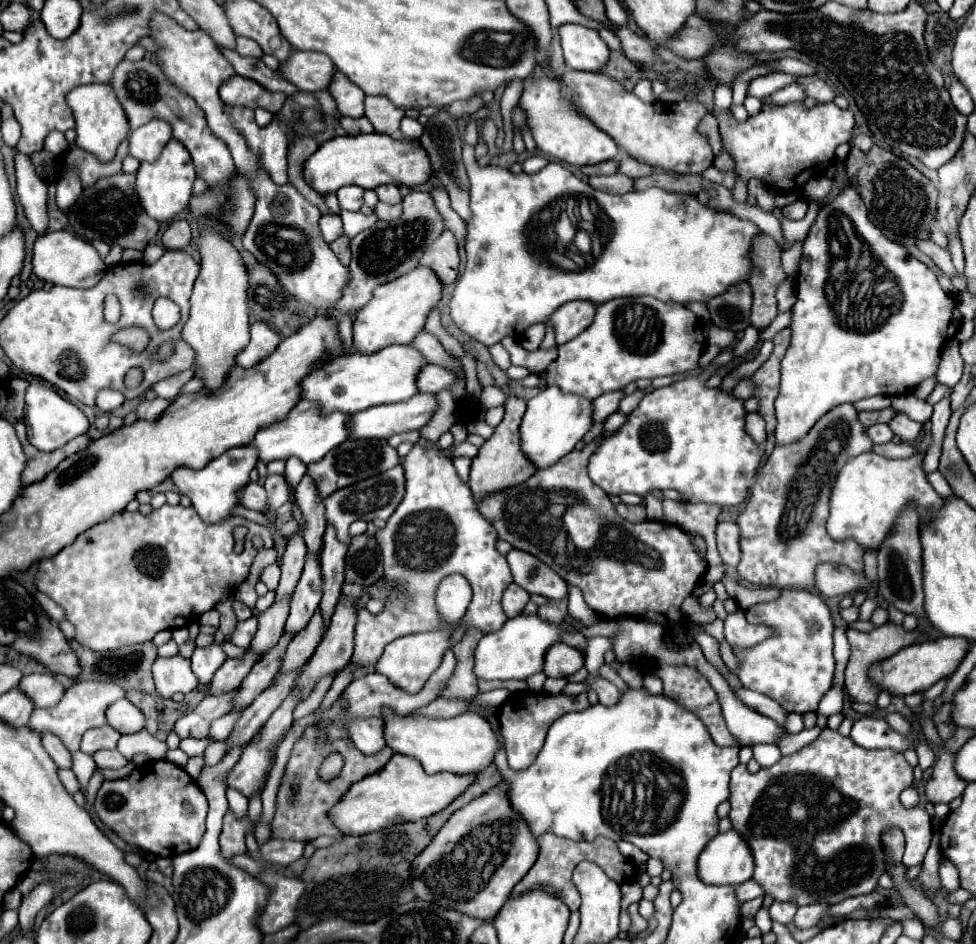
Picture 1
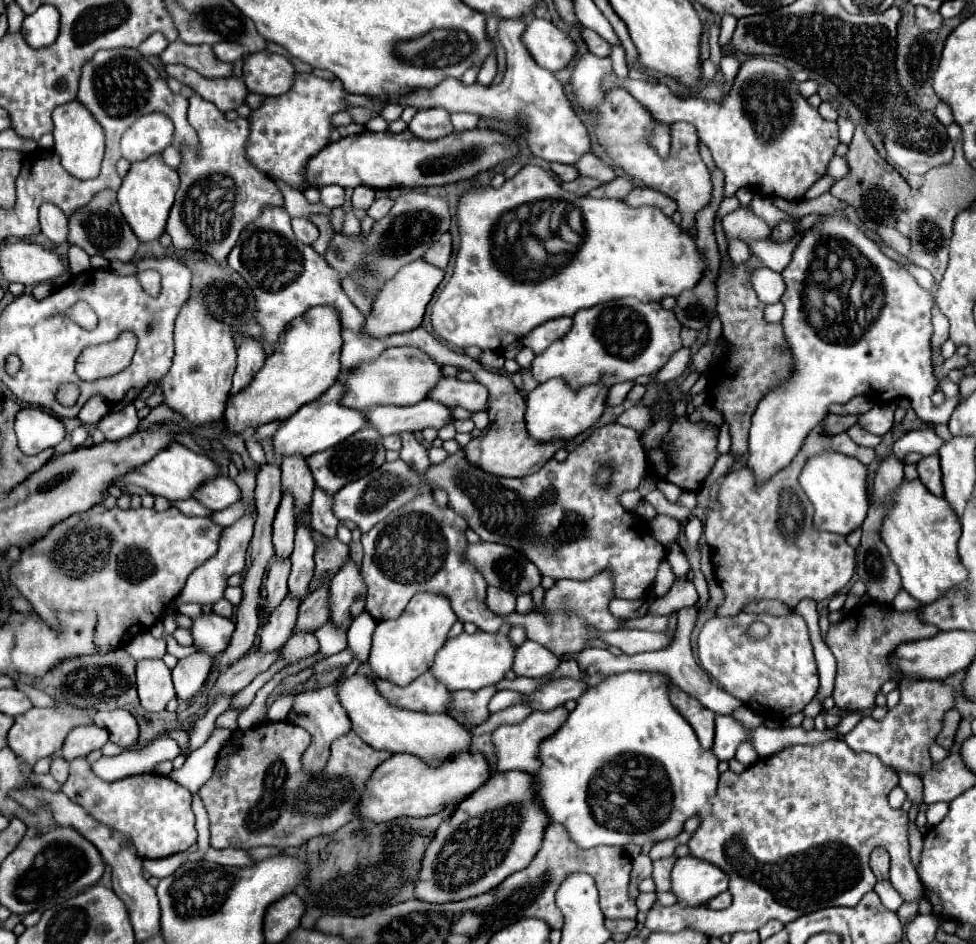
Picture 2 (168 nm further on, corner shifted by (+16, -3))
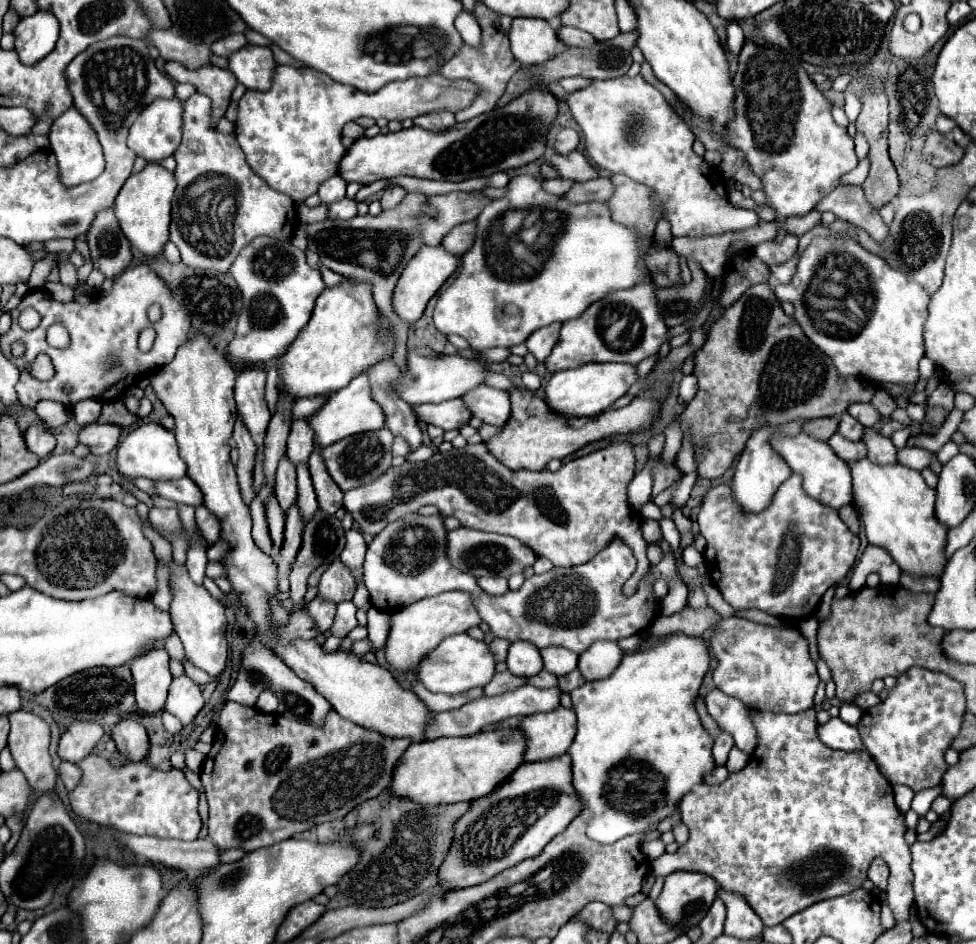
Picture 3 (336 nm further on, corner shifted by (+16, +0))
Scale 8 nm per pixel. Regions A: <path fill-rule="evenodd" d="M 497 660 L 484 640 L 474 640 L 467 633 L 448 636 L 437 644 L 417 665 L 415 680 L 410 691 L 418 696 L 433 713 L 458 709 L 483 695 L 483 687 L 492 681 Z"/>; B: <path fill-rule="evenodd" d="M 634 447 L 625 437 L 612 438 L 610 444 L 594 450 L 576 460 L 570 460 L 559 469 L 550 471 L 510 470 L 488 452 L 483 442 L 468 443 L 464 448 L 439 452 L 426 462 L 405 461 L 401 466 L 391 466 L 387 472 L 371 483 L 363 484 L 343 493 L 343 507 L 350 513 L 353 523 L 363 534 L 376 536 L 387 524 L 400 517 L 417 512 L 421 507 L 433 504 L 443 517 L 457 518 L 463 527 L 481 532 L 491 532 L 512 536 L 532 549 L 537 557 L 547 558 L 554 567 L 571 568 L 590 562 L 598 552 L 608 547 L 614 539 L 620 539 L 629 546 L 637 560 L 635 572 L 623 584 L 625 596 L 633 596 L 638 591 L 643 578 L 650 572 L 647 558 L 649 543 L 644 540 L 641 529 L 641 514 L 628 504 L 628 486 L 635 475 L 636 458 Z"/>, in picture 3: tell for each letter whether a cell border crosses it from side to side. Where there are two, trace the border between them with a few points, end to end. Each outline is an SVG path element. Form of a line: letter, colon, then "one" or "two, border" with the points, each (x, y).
A: two, border (415, 679), (429, 691), (443, 692), (445, 694), (459, 693), (472, 687), (482, 688)
B: one

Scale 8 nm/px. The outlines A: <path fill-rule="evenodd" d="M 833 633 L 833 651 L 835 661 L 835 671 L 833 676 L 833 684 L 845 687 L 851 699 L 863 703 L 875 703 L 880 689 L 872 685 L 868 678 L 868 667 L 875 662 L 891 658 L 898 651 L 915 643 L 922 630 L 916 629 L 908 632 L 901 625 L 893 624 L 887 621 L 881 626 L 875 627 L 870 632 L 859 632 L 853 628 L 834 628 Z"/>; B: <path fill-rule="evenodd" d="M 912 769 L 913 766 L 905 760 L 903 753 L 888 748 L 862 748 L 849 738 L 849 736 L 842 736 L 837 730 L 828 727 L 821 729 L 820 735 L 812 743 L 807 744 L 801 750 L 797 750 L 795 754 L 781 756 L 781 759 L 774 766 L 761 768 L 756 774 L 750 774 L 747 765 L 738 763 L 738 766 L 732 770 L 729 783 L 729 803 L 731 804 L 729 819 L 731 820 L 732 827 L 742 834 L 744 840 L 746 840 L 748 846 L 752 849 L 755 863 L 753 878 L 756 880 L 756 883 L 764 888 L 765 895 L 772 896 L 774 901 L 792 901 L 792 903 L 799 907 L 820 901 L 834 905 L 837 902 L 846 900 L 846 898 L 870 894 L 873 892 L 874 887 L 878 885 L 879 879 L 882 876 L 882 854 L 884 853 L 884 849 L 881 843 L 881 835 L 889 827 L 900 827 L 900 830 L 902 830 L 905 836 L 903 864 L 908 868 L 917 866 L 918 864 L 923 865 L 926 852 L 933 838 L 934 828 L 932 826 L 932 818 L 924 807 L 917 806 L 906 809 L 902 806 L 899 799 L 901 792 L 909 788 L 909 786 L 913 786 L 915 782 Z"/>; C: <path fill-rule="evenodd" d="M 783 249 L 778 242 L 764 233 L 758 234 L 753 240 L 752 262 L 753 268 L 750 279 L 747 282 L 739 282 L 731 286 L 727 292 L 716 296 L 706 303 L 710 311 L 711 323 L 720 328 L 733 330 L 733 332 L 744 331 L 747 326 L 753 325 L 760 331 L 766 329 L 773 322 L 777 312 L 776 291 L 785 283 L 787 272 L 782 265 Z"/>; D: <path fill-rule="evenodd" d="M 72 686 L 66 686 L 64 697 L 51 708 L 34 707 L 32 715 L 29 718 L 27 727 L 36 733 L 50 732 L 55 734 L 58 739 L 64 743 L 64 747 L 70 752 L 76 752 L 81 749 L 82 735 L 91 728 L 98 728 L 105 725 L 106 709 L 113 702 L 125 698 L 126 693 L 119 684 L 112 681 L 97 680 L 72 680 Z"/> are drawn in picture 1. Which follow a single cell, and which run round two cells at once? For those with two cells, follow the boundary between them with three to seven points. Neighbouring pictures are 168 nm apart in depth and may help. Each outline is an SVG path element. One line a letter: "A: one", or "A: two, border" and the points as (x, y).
A: two, border (847, 629), (844, 633), (849, 643), (849, 657), (844, 668), (844, 686)
B: one
C: two, border (747, 280), (752, 293), (749, 316), (751, 324)
D: one

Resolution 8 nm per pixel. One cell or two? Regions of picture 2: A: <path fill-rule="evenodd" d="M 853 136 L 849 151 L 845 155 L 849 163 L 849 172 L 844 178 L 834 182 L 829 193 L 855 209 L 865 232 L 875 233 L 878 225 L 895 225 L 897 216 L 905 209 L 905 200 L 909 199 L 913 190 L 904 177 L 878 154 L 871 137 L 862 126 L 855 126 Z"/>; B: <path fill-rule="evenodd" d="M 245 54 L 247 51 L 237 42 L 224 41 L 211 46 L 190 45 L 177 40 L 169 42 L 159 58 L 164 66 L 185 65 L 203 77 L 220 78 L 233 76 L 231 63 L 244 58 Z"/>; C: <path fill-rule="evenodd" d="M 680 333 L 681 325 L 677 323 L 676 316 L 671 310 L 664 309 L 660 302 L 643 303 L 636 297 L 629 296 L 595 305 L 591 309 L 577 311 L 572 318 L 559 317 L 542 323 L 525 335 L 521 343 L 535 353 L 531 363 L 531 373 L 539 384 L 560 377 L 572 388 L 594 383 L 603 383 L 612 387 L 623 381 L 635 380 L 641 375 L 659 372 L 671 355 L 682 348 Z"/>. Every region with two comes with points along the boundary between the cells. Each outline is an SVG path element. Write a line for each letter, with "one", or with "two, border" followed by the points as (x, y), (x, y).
A: one
B: two, border (212, 46), (212, 52), (218, 58), (230, 64)
C: two, border (571, 318), (572, 321), (569, 329), (559, 339), (535, 355)

